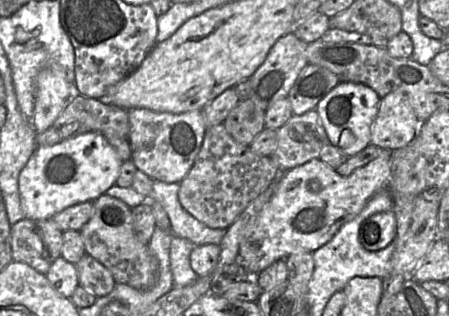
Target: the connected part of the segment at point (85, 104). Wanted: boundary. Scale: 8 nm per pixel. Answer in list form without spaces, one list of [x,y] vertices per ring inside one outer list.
[[[82,95],[76,96],[62,111],[53,126],[57,129],[71,122],[81,122],[90,127],[90,132],[100,132],[107,135],[116,135],[122,139],[128,139],[130,124],[128,111],[113,105],[103,103],[99,99],[89,98]]]

